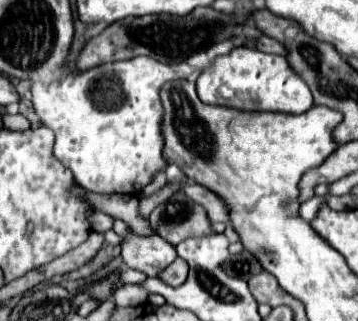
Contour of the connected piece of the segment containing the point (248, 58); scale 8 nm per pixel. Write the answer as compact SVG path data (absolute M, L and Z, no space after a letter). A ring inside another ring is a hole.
M239 46L231 53L215 57L197 79L197 95L203 103L233 109L259 109L297 115L313 107L309 87L299 79L281 55L267 55L257 49Z

